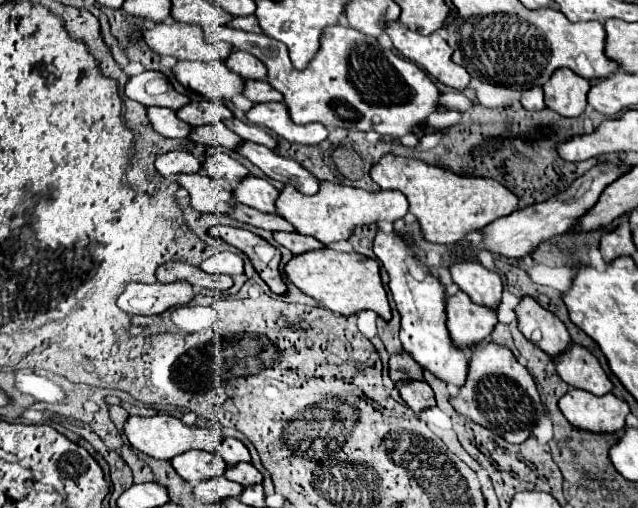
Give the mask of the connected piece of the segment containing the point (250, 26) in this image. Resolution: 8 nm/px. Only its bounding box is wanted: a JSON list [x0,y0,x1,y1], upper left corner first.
[230,17,262,35]

